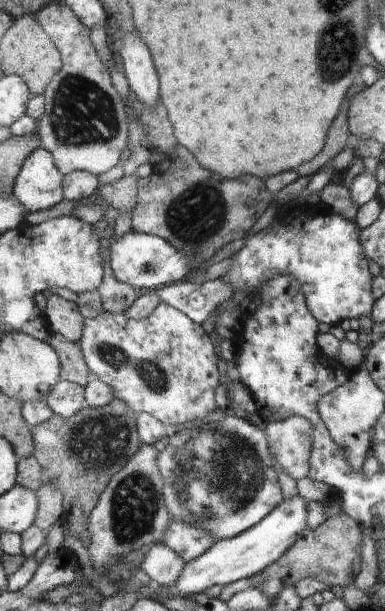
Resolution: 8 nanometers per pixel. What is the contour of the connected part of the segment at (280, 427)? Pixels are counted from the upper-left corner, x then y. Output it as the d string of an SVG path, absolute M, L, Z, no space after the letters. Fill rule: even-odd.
M293 415L283 421L268 423L264 433L271 452L281 461L281 467L287 469L287 475L295 480L306 477L313 445L311 423Z

